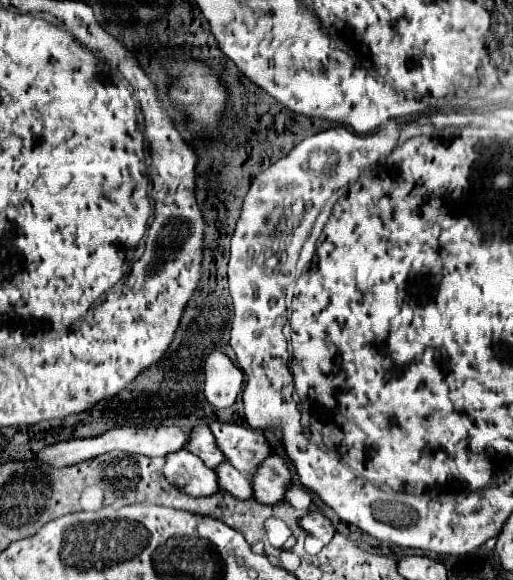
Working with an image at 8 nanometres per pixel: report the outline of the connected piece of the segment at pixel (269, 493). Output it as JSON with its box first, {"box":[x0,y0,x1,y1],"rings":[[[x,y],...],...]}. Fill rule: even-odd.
{"box":[251,454,291,504],"rings":[[[273,454],[267,456],[261,462],[261,468],[253,472],[251,484],[253,484],[253,498],[263,504],[275,504],[285,498],[285,490],[291,482],[291,470],[287,462]]]}

